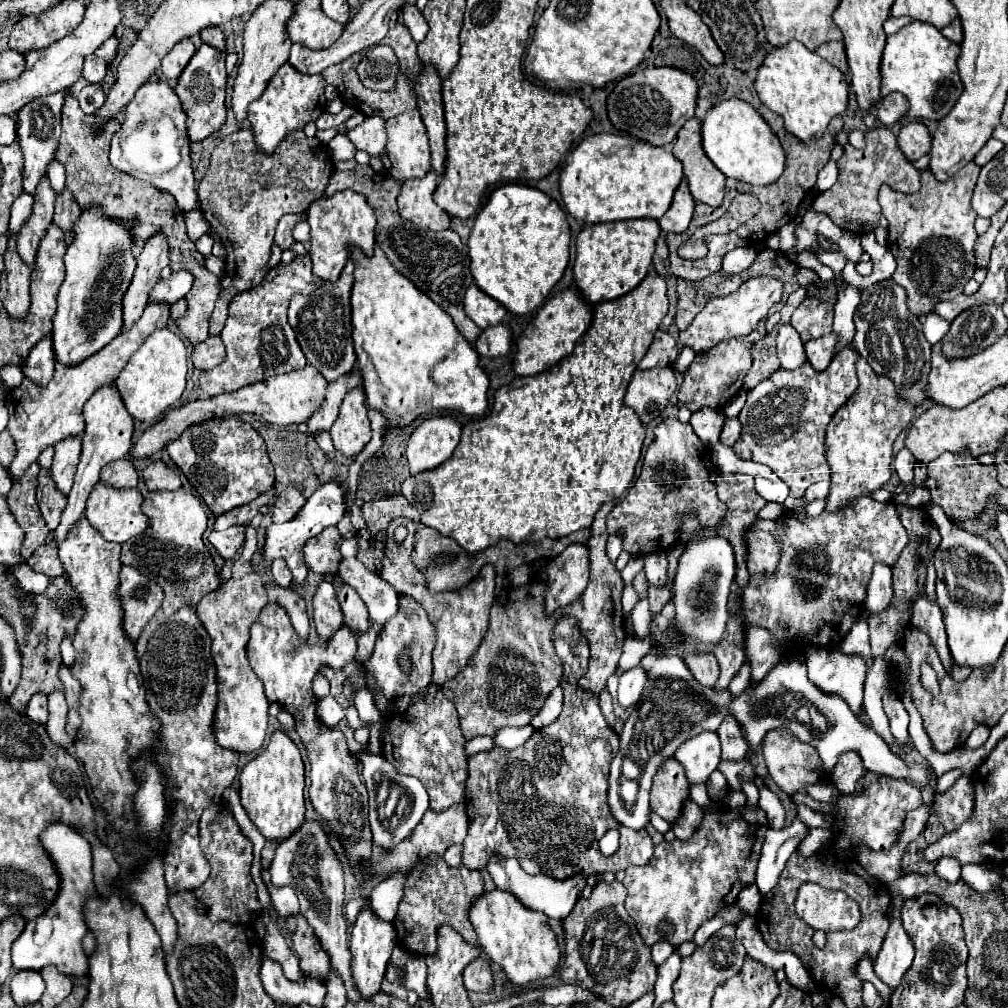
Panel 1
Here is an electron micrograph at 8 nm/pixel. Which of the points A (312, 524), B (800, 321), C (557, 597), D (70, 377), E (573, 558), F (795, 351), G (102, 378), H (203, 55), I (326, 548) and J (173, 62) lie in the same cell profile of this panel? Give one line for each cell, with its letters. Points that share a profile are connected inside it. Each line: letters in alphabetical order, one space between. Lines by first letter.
A
B
C E
D G
F
H
I
J

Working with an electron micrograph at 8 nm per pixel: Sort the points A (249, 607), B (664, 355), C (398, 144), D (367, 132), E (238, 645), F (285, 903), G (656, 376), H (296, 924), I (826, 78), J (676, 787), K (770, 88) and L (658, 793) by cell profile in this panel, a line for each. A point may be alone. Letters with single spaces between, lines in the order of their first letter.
A E
B
C
D
F
G
H
I K
J L

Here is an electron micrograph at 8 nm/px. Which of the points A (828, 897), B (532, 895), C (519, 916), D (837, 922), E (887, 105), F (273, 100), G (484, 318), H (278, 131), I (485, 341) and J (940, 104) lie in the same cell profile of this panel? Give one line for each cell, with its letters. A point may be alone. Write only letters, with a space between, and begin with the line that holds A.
A D
B
C
E
F H
G
I
J

